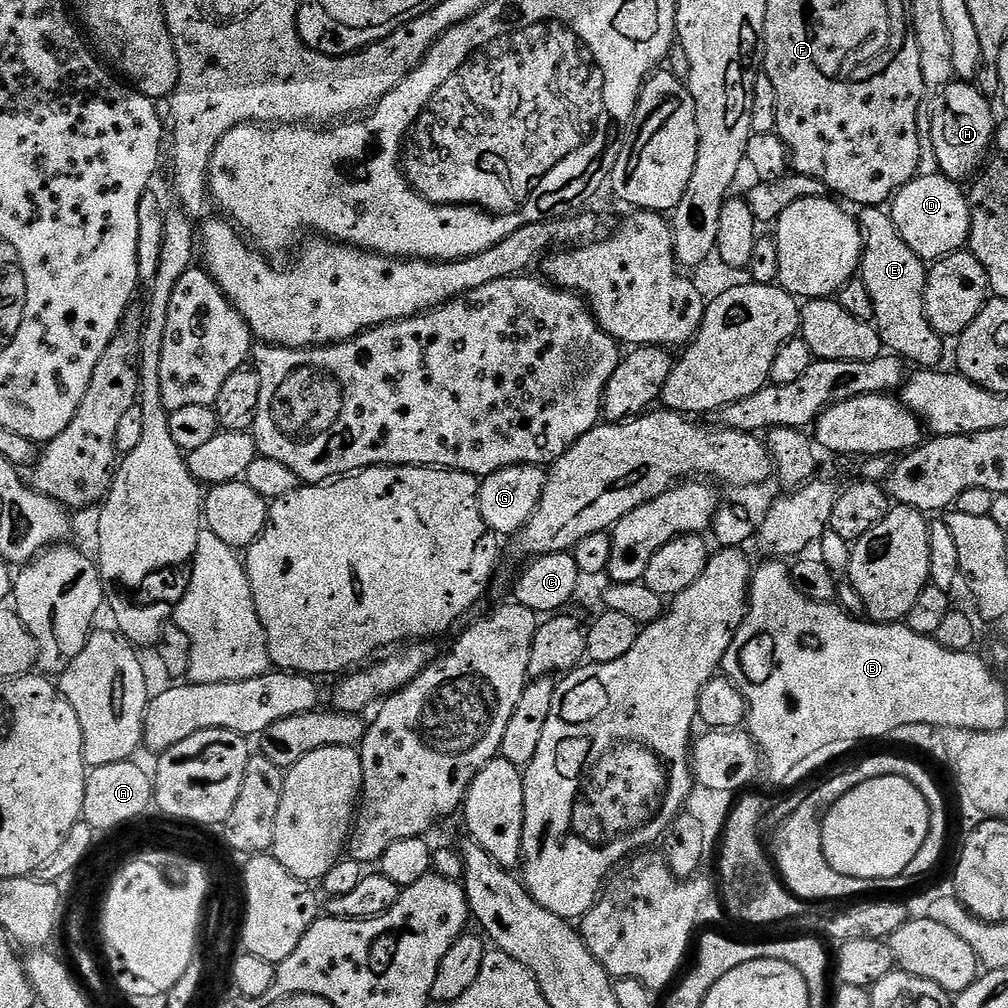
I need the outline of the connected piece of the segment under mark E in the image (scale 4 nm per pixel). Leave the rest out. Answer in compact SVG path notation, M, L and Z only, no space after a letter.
M864 206L859 209L858 223L860 225L861 232L864 233L864 253L860 259L860 271L858 273L859 279L864 281L866 290L870 290L870 298L874 301L874 327L880 334L880 343L889 353L895 354L900 357L901 360L907 362L909 365L915 366L920 370L932 370L937 367L936 364L944 356L944 344L945 341L938 335L935 330L930 326L930 322L926 318L926 306L924 305L924 291L928 285L928 273L929 269L926 267L925 261L918 258L918 254L914 254L914 250L910 250L910 246L906 246L906 242L902 242L902 234L898 234L898 226L894 226L892 221L891 211L885 210L880 206Z

